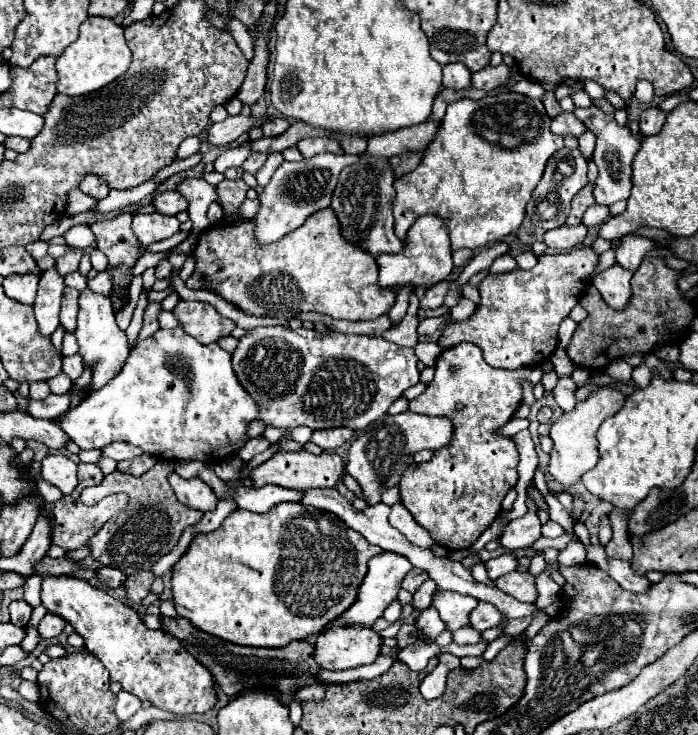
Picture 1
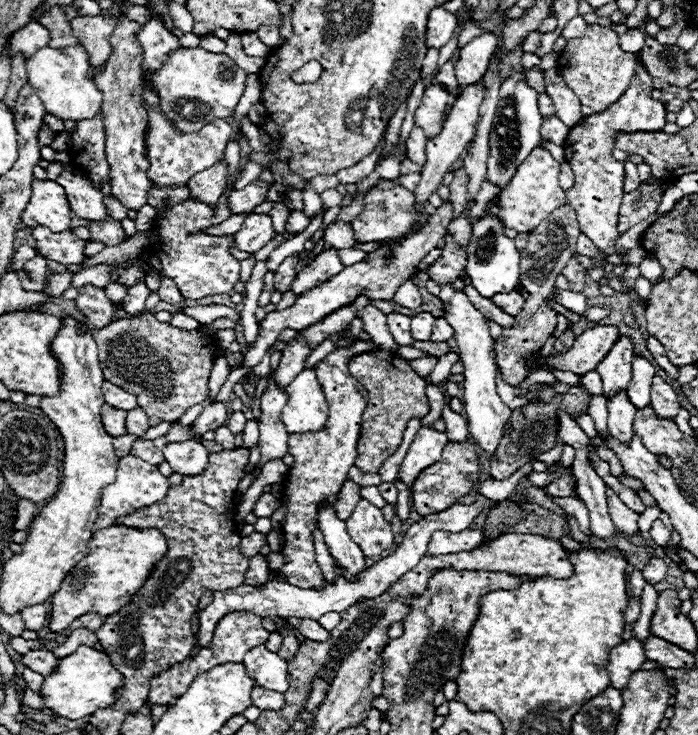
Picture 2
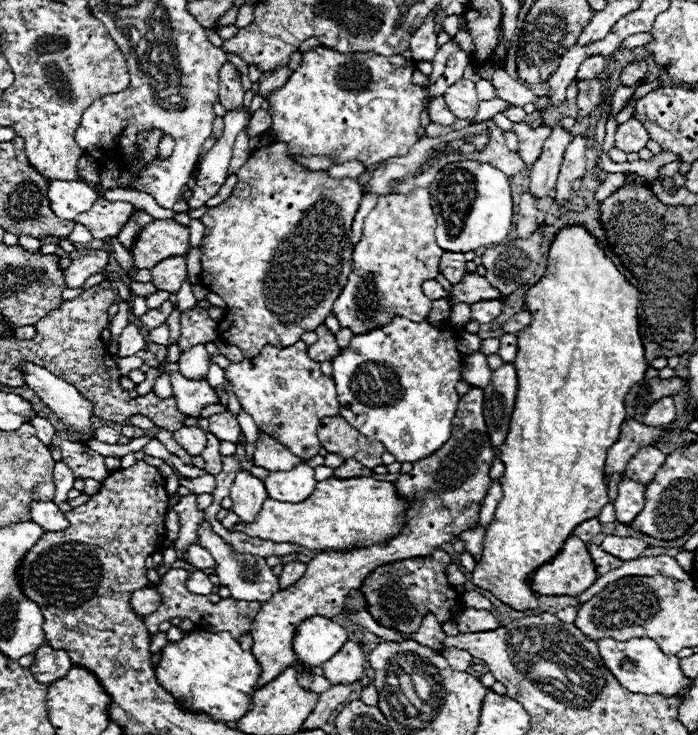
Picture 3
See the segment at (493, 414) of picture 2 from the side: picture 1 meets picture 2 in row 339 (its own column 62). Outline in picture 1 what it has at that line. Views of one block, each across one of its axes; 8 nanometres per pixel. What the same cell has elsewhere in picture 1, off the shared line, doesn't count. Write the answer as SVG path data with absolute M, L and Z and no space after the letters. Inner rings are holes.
M48 454L42 460L42 478L58 486L64 494L72 492L78 484L76 480L76 462L64 454Z

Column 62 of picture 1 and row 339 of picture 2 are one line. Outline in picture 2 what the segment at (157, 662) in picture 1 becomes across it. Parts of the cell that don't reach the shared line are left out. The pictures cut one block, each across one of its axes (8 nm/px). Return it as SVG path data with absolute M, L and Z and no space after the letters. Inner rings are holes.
M594 326L584 330L574 346L558 356L550 356L550 366L558 370L570 370L578 376L596 370L598 362L610 352L610 348L620 338L620 330L616 326Z

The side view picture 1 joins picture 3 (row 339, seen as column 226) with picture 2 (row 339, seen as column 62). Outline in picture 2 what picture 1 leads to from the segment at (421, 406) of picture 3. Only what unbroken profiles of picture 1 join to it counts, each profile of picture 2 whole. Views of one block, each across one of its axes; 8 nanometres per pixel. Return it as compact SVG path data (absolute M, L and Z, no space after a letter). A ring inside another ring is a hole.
M420 312L412 318L412 338L420 340L420 342L428 342L432 336L432 328L434 328L434 316L430 312Z

